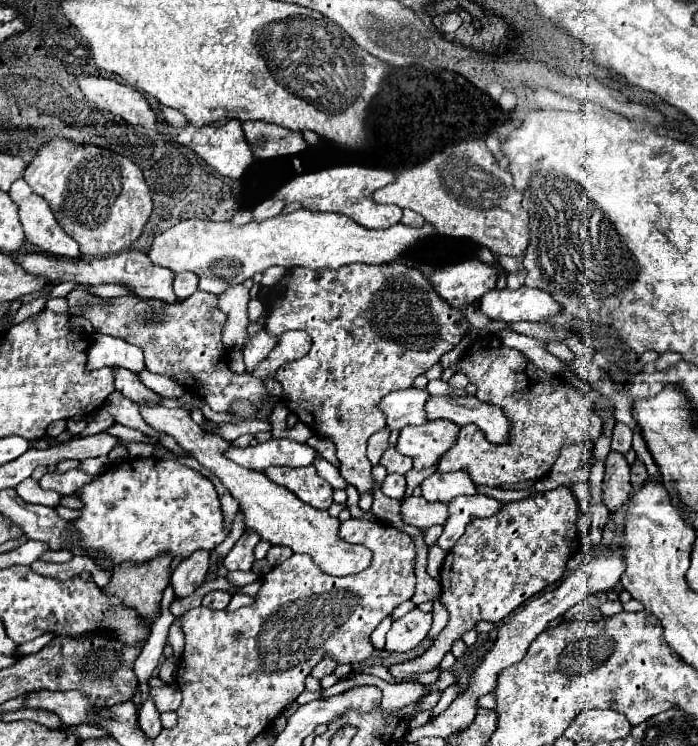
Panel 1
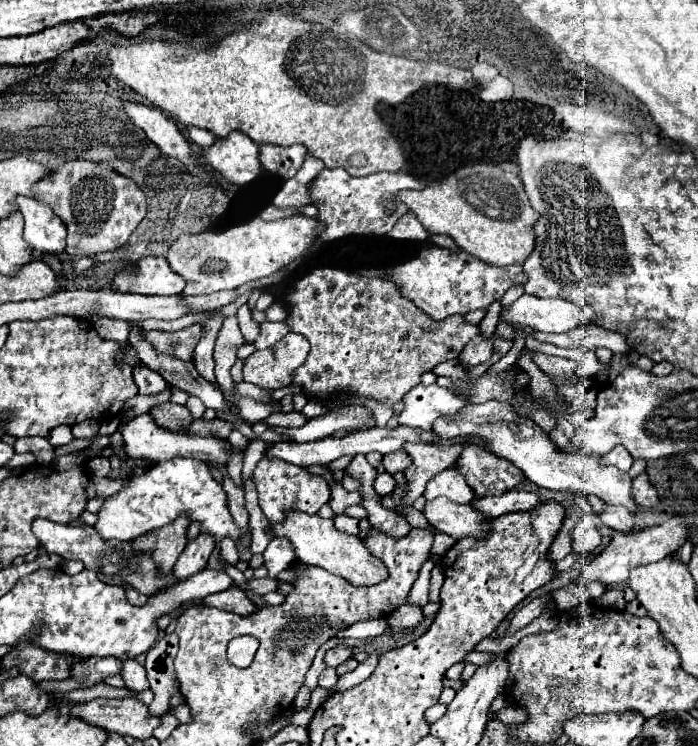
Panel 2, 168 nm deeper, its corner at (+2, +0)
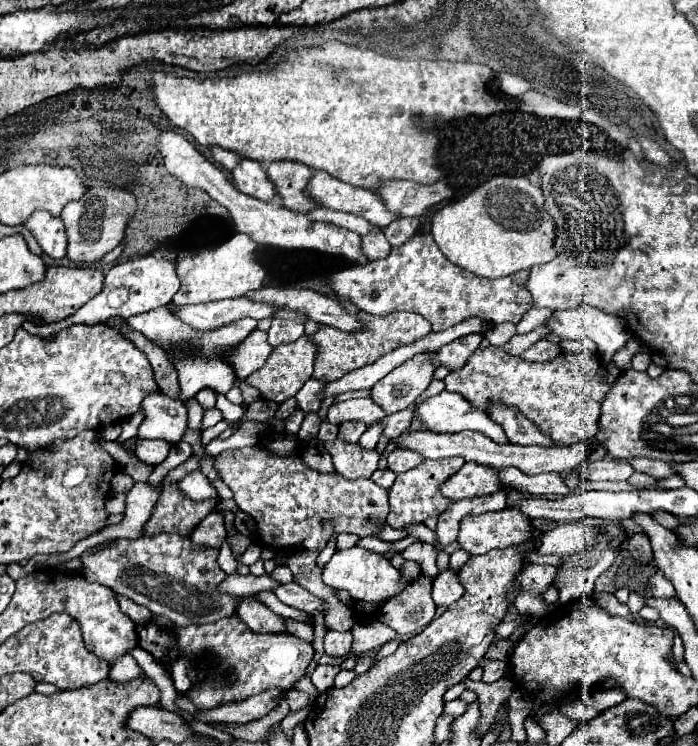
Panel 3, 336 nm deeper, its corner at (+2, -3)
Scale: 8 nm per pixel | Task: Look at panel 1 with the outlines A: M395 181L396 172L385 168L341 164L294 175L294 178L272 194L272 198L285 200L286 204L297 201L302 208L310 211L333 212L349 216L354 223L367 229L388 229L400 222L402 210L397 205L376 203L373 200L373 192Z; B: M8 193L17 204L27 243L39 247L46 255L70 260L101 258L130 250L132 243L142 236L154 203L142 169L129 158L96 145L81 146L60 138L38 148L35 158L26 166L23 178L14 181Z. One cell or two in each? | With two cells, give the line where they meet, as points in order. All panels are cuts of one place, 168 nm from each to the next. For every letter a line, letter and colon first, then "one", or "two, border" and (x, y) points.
A: one
B: two, border (24, 178), (28, 187), (47, 203), (60, 227), (78, 245), (82, 257)

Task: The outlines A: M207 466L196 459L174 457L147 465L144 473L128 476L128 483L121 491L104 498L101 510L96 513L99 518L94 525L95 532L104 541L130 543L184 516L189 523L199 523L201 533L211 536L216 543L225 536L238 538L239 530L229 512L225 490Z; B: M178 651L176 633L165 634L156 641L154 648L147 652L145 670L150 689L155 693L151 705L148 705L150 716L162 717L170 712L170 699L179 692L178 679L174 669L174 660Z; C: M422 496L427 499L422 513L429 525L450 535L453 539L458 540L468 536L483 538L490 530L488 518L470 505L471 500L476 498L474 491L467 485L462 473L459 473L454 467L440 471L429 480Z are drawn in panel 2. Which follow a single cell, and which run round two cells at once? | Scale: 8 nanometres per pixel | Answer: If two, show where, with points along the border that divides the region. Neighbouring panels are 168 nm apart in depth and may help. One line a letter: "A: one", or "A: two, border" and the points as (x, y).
A: one
B: one
C: two, border (427, 500), (444, 495), (454, 502), (469, 504)

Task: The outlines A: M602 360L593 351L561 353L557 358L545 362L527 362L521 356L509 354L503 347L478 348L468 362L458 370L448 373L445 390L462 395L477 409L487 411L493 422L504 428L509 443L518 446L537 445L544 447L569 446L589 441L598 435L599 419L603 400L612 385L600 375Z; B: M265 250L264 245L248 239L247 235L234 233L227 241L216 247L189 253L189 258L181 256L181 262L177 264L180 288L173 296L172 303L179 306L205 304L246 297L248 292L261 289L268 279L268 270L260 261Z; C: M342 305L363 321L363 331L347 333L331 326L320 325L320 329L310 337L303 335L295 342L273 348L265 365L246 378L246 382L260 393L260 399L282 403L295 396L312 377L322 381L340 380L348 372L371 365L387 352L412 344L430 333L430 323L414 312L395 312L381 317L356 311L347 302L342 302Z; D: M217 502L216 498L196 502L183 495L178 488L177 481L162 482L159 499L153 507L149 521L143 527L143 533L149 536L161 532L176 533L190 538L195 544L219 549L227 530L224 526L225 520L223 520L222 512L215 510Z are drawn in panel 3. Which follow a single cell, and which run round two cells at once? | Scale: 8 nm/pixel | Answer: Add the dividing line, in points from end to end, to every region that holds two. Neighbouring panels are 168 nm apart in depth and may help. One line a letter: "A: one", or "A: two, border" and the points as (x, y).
A: two, border (487, 410), (486, 407), (493, 400), (513, 405), (545, 432), (557, 445)
B: one
C: two, border (310, 337), (318, 347), (312, 376)
D: two, border (214, 509), (209, 511), (194, 526), (188, 537)

